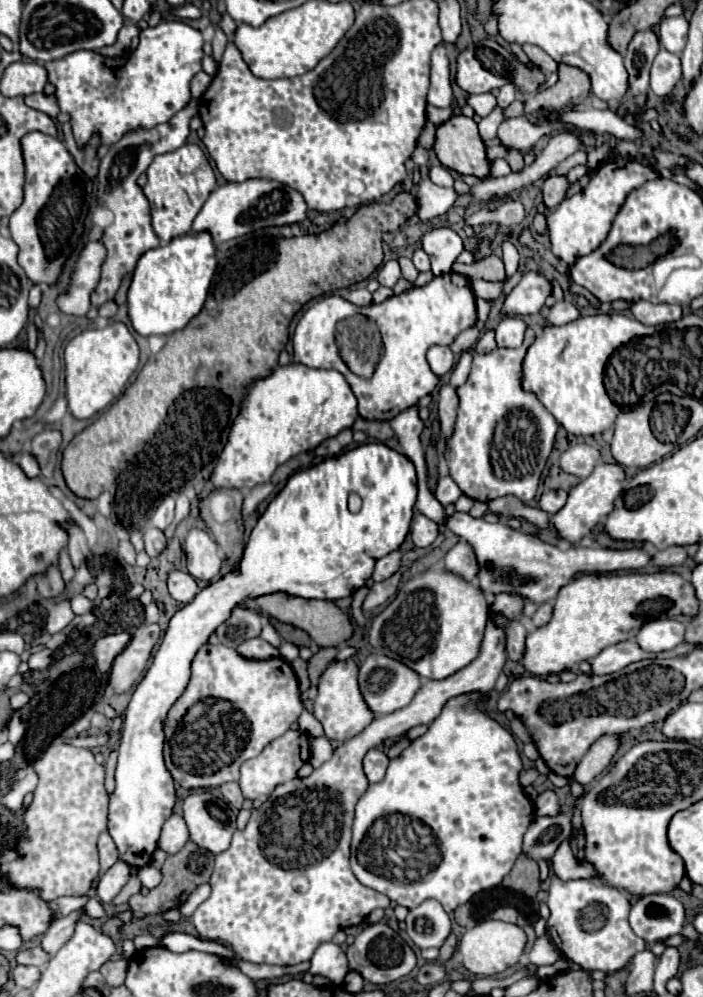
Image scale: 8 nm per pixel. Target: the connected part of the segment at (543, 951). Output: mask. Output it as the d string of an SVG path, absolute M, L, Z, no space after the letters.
M542 935L542 937L536 937L532 949L526 955L526 961L542 967L542 965L552 965L558 957L560 957L560 953L558 953L556 945L548 939L548 935Z

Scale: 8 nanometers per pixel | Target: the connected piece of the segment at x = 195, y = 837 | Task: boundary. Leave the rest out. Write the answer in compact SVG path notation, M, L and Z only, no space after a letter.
M192 793L184 799L184 821L190 831L190 839L202 849L222 853L228 849L232 833L236 831L236 819L228 811L224 821L212 815L214 797L210 793Z

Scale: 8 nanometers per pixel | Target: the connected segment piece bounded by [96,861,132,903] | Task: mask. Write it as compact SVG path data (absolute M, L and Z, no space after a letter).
M116 861L100 879L98 887L96 887L96 893L98 893L98 899L104 901L104 903L110 903L118 893L120 889L128 883L132 875L132 869L130 865L126 865L124 861Z

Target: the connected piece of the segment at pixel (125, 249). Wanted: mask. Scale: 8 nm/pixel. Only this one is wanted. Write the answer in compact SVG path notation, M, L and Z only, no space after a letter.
M192 99L182 111L178 111L168 123L156 125L152 129L140 129L124 135L118 143L114 143L108 153L102 157L98 167L98 187L96 187L96 199L100 207L106 207L114 213L114 223L108 225L102 233L102 243L106 247L106 261L102 263L100 281L92 293L92 305L100 307L106 301L112 301L122 279L134 271L138 257L160 245L158 235L152 229L150 223L150 203L146 201L146 195L142 187L136 183L138 177L148 169L148 165L154 161L156 155L170 153L186 143L186 137L190 133L190 119L198 113L196 99Z

